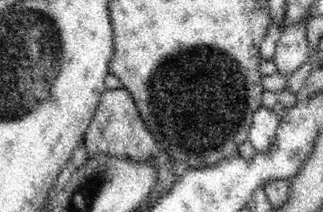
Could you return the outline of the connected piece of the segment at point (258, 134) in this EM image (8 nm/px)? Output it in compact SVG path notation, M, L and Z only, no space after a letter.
M261 105L255 110L248 132L248 140L255 148L255 152L266 151L271 146L280 122L280 113L275 109Z

